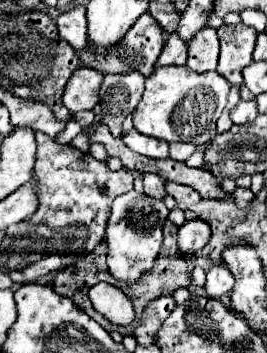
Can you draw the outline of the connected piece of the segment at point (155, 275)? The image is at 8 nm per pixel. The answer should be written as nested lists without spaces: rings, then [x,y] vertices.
[[[160,258],[156,262],[156,268],[144,276],[144,280],[140,280],[140,284],[121,284],[121,289],[126,292],[130,300],[134,300],[135,317],[132,324],[127,327],[118,326],[118,330],[114,325],[103,316],[95,320],[108,333],[119,332],[122,335],[132,335],[136,327],[140,323],[142,311],[145,305],[152,300],[156,300],[158,296],[168,296],[172,292],[176,292],[178,288],[188,288],[190,286],[190,272],[188,272],[188,262],[182,258]]]

